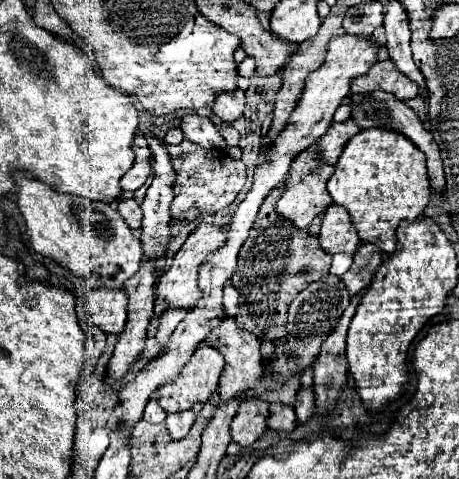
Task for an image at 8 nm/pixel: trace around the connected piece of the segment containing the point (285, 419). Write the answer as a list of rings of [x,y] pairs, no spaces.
[[[272,403],[270,405],[270,417],[268,427],[276,431],[294,431],[296,429],[296,413],[290,405],[284,403]]]

